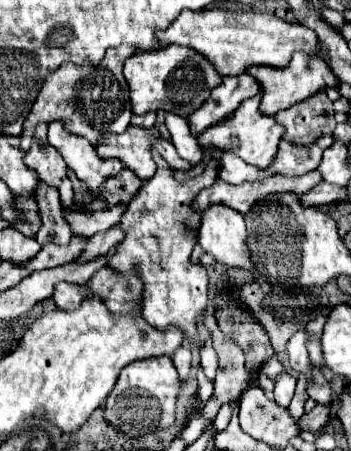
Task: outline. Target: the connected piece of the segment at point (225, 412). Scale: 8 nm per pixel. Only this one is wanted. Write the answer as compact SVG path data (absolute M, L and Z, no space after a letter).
M233 402L223 404L216 418L214 418L212 425L216 432L222 431L228 425L232 416L232 406L230 406L230 404L233 404Z

